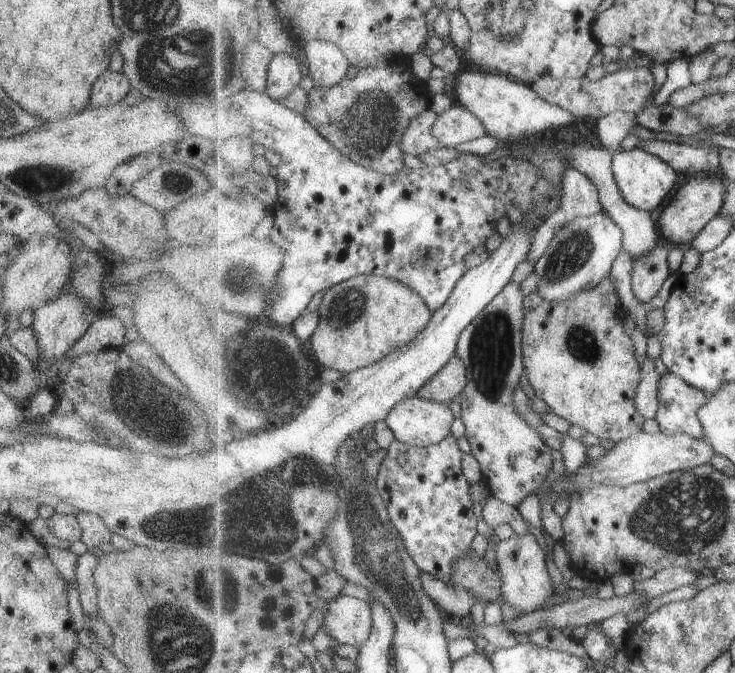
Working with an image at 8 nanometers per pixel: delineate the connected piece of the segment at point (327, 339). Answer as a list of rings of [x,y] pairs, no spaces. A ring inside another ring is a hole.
[[[360,274],[326,290],[319,305],[320,322],[310,338],[316,363],[344,375],[375,364],[419,337],[434,312],[417,291],[403,282]]]

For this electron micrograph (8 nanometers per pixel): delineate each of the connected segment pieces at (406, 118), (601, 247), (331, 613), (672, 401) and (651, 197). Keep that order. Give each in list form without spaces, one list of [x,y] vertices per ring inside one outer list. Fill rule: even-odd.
[[[375,58],[360,66],[352,79],[331,88],[314,87],[309,91],[309,106],[305,118],[320,130],[345,156],[367,168],[395,174],[406,168],[401,140],[413,118],[421,116],[431,106],[431,92],[427,81],[415,76],[411,58]]]
[[[603,210],[593,216],[577,218],[565,228],[557,230],[545,256],[537,262],[534,273],[537,275],[537,288],[549,302],[569,300],[583,290],[593,290],[611,272],[615,260],[623,251],[624,232],[621,226]]]
[[[341,594],[325,601],[327,614],[322,626],[330,635],[334,647],[363,646],[372,633],[371,602]]]
[[[666,372],[658,383],[658,410],[656,420],[669,436],[689,434],[697,440],[705,439],[699,410],[709,402],[710,396],[700,388],[687,384],[676,374]]]
[[[639,147],[632,150],[619,149],[616,151],[612,167],[625,200],[634,207],[649,212],[657,210],[667,200],[667,196],[671,194],[671,190],[679,178],[679,174],[669,162],[665,162],[665,160],[653,156],[653,154],[641,150]]]

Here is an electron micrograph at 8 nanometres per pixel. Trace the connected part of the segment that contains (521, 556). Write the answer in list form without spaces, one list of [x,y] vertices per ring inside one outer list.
[[[513,534],[497,544],[496,564],[501,570],[503,580],[503,602],[520,613],[532,613],[548,598],[554,596],[553,580],[549,576],[549,566],[545,558],[545,550],[537,542],[537,538],[528,535]]]

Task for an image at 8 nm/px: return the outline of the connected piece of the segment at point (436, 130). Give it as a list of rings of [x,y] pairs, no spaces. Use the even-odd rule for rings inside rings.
[[[452,104],[451,108],[438,115],[437,122],[433,124],[433,136],[441,146],[459,146],[487,135],[484,122],[467,110],[461,104]]]

